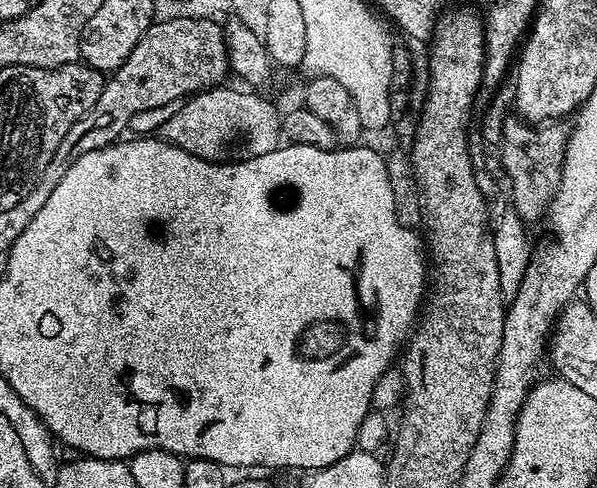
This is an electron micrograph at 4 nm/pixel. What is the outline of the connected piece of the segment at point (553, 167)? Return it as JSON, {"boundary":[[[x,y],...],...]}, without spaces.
{"boundary":[[[520,117],[512,118],[504,120],[499,146],[501,167],[509,178],[509,191],[513,194],[512,210],[520,219],[529,215],[525,223],[533,225],[546,214],[549,202],[553,200],[553,194],[557,191],[571,127],[565,121],[534,125]]]}

